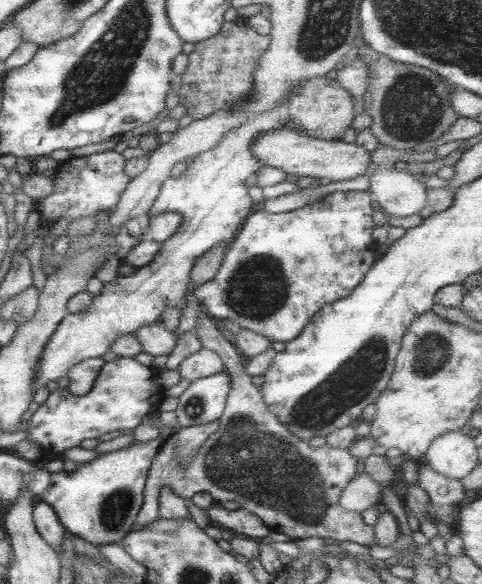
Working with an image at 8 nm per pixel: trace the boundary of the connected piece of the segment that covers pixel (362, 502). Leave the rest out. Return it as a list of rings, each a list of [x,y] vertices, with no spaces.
[[[366,472],[355,476],[347,487],[342,490],[339,504],[341,508],[355,514],[361,514],[364,510],[376,506],[381,499],[382,490],[375,480]]]

